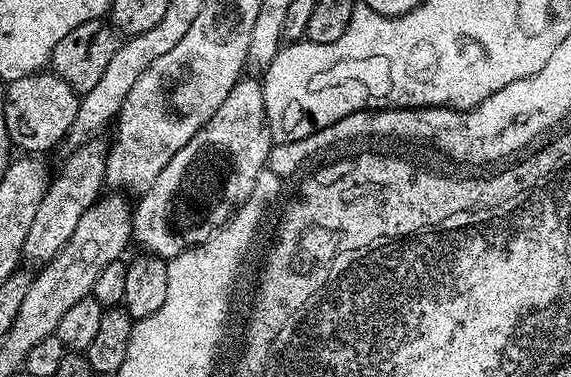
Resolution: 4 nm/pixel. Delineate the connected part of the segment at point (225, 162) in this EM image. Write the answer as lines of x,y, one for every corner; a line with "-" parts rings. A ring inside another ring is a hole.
242,78
226,94
226,100
214,110
214,114
166,162
162,174
152,183
152,187
143,193
140,205
135,205
132,214
132,230
135,243
145,244
147,251
156,256
171,258
184,256
189,250
197,248
200,243
206,242
216,230
232,219
233,212
250,198
250,190
254,190
254,182
260,172
265,171
268,155
272,152
272,129
266,118
264,105
264,85
259,79
248,80

